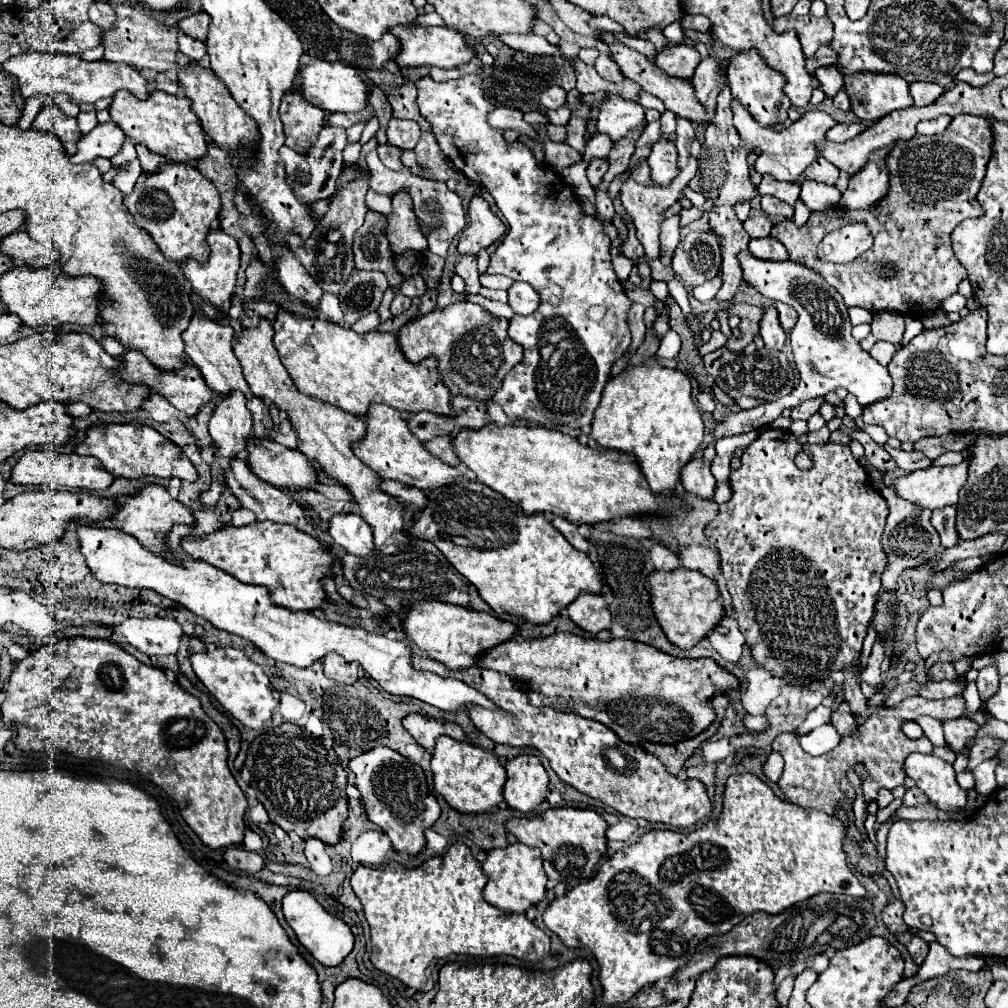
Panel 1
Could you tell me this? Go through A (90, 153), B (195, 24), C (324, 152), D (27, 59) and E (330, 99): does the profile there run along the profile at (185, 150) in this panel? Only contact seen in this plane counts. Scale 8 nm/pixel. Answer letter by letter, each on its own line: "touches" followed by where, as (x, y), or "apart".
A: touches (118, 125)
B: apart
C: apart
D: touches (133, 93)
E: apart

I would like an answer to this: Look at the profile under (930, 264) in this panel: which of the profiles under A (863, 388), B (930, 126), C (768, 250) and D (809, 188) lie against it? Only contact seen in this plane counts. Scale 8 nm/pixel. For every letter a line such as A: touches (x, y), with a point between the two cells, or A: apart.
A: touches (823, 278)
B: touches (937, 133)
C: touches (781, 244)
D: touches (825, 210)

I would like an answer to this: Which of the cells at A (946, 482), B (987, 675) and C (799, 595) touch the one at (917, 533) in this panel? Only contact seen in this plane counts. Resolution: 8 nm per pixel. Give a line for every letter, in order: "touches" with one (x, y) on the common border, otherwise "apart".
A: touches (908, 500)
B: apart
C: touches (881, 537)

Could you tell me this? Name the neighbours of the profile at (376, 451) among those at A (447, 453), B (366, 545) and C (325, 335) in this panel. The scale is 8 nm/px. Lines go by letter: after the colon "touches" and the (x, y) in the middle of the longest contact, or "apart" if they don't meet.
A: touches (436, 456)
B: apart
C: touches (385, 404)

